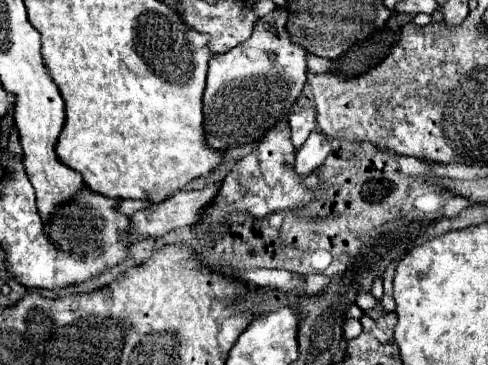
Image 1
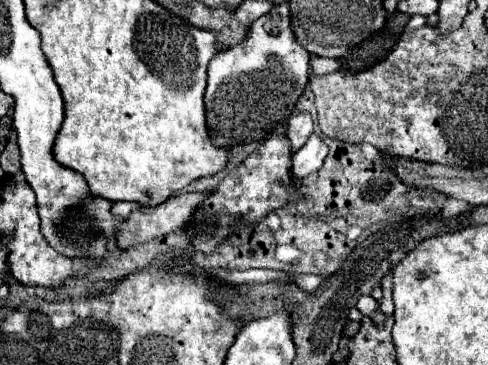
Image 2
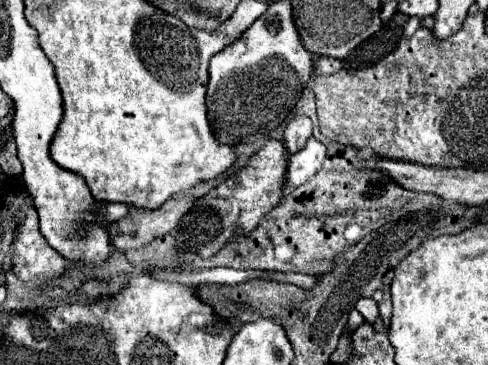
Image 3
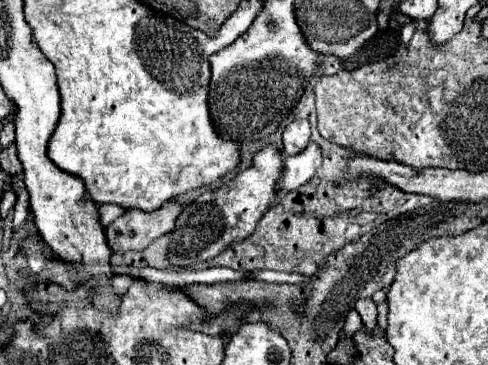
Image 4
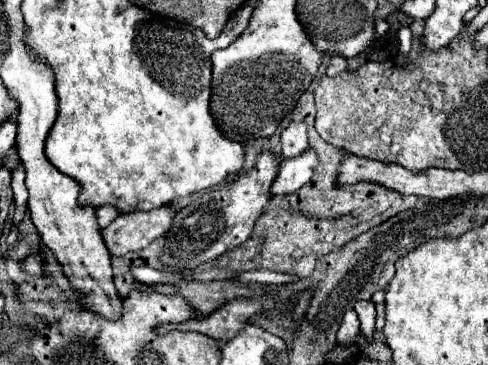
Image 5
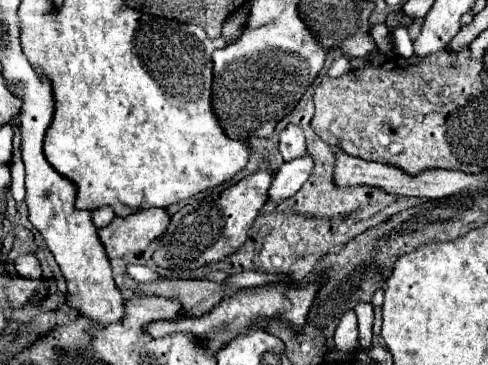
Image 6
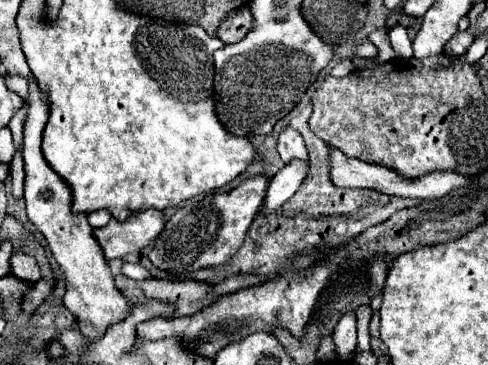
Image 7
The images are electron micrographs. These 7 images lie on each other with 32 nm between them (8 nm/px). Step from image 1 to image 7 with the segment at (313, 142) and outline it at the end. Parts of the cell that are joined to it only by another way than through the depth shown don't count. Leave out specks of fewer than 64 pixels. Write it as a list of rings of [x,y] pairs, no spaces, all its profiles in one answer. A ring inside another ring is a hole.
[[[292,160],[290,164],[286,164],[272,180],[266,192],[266,200],[264,200],[264,208],[262,212],[276,212],[286,200],[290,200],[292,194],[296,194],[296,190],[300,188],[300,184],[306,180],[308,176],[308,160]]]

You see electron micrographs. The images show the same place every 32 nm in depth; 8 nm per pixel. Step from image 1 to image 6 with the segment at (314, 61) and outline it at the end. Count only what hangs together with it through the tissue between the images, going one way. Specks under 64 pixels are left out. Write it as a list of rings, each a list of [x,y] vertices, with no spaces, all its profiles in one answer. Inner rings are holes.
[[[340,56],[340,58],[336,58],[336,60],[332,62],[332,66],[328,68],[328,76],[342,76],[342,74],[346,74],[348,70],[350,70],[348,58]]]

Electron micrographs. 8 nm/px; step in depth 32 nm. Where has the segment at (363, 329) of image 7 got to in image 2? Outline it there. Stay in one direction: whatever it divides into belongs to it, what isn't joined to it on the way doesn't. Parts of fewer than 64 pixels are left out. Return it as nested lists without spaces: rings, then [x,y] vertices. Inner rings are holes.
[[[360,296],[356,308],[358,308],[364,316],[372,316],[372,314],[376,312],[376,308],[378,308],[378,302],[376,302],[372,296]]]

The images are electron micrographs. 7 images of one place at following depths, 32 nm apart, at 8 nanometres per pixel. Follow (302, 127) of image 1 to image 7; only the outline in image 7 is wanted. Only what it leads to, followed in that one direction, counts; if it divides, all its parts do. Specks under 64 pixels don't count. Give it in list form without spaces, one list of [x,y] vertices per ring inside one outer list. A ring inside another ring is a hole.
[[[288,126],[280,134],[280,138],[278,138],[278,152],[280,152],[284,162],[290,162],[294,158],[300,158],[300,160],[308,158],[308,152],[304,148],[304,138],[292,126]]]

